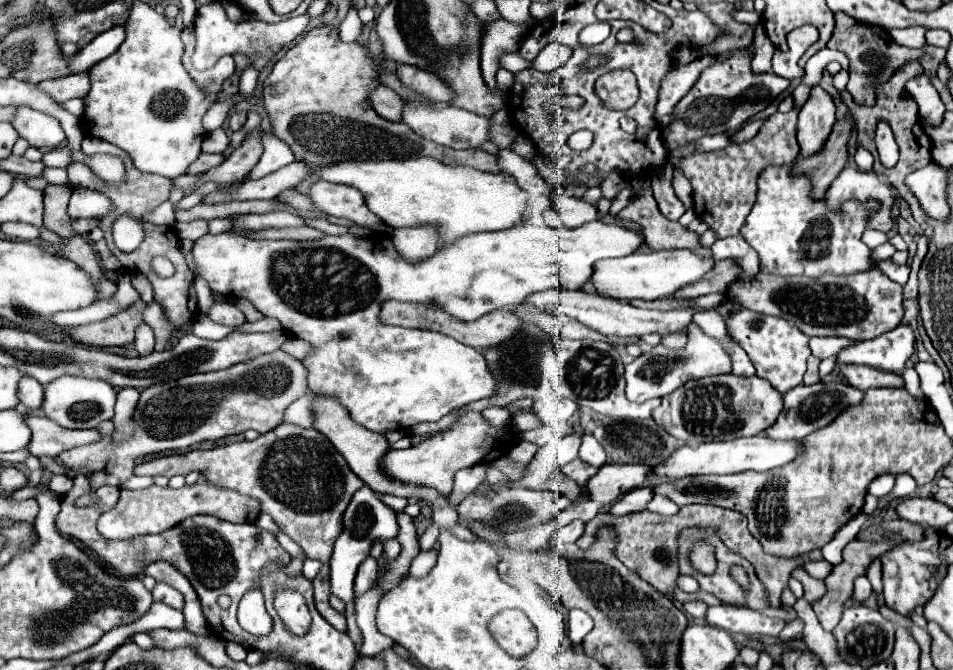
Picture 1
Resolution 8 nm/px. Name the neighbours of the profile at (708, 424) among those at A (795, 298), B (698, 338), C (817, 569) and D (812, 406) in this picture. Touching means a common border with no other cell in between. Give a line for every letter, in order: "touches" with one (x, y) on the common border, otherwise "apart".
A: apart
B: touches (695, 379)
C: apart
D: touches (779, 414)

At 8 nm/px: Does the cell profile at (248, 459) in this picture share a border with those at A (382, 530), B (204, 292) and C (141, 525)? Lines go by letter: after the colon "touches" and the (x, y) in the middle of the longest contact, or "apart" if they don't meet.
A: touches (339, 535)
B: apart
C: touches (235, 491)

